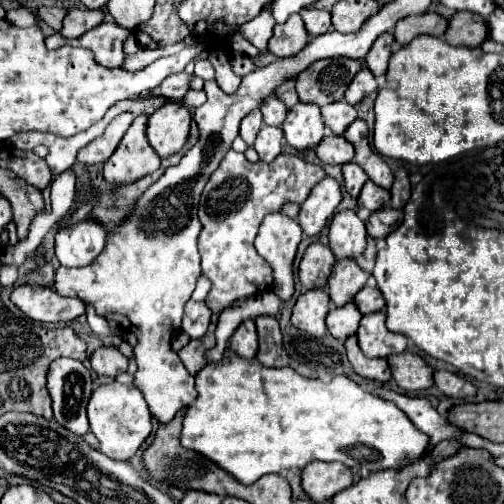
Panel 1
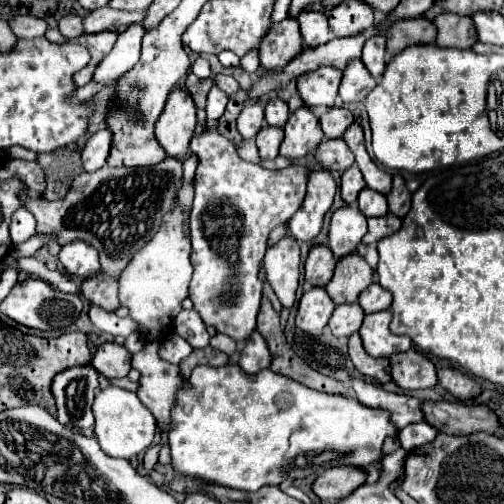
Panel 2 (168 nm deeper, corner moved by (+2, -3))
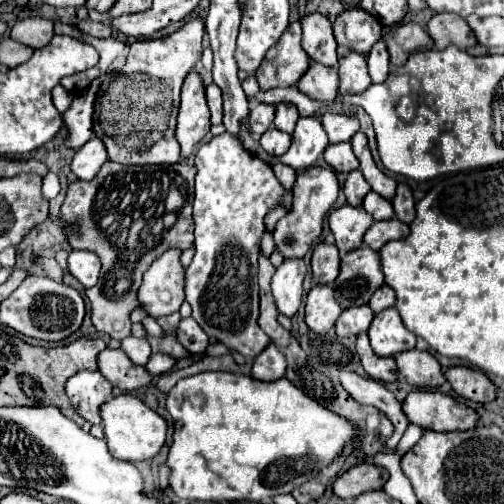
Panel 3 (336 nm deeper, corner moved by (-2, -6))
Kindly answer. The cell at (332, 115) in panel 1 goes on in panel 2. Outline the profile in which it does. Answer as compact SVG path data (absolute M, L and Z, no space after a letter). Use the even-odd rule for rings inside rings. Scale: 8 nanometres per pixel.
M330 107L324 115L320 115L322 131L328 139L342 137L344 131L354 123L354 115L346 107Z

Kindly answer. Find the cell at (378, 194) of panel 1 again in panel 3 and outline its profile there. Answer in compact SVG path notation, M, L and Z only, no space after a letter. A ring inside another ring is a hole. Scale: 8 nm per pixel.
M368 192L366 198L364 198L364 208L374 220L390 220L390 218L394 218L394 208L392 208L390 200L382 198L380 194Z

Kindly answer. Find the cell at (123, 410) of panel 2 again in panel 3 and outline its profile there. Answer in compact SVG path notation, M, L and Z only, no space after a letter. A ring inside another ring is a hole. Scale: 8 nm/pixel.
M120 394L112 400L108 400L102 406L102 422L104 422L104 434L108 440L110 454L114 458L120 458L126 462L152 460L160 452L160 448L164 446L166 436L168 436L166 420L160 414L156 414L152 408L148 408L134 394Z

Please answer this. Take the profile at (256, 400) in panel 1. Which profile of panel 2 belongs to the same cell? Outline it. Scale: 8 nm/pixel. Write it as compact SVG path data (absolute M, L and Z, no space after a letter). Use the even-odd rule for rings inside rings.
M228 363L222 367L196 367L192 371L192 375L188 379L188 387L178 391L178 401L176 401L176 407L172 411L172 431L168 435L170 451L172 451L172 463L174 463L174 469L178 475L184 475L188 479L202 479L208 483L216 483L216 485L240 489L240 491L258 491L264 485L280 485L286 479L294 481L294 479L302 479L308 475L320 475L322 471L326 471L330 467L340 467L340 465L352 465L352 467L362 467L362 469L370 467L370 465L378 465L384 459L382 445L388 437L396 439L398 429L390 423L390 415L386 415L386 411L366 407L366 405L358 403L356 397L330 395L330 393L314 391L314 389L310 389L310 387L306 387L294 379L288 379L284 375L278 375L270 369L262 369L256 375L248 375L236 363Z

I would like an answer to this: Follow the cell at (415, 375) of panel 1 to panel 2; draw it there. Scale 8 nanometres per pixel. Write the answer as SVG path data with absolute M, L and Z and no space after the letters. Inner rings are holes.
M410 349L404 353L394 353L390 357L390 373L398 387L402 389L428 389L436 385L436 369L422 353Z

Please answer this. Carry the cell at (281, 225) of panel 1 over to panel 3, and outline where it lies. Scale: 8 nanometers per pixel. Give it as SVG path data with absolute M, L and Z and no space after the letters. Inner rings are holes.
M298 258L284 260L272 278L272 296L280 314L292 318L302 304L302 282L306 264Z

